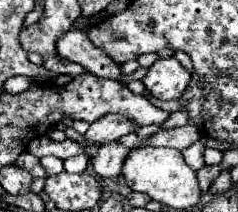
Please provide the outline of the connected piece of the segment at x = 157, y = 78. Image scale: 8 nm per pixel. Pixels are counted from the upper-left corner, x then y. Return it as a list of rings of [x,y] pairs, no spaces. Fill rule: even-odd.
[[[174,57],[158,59],[142,79],[146,91],[158,99],[178,99],[188,87],[188,81],[190,73]]]

